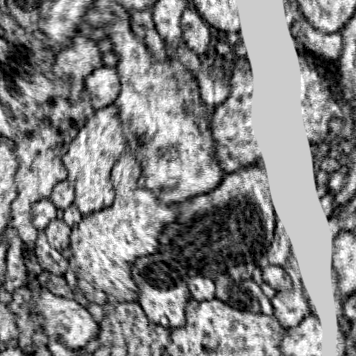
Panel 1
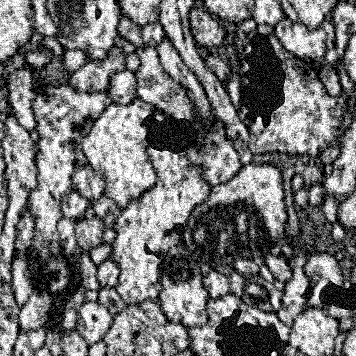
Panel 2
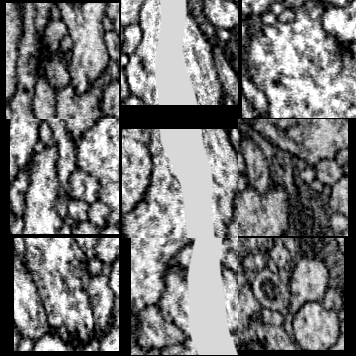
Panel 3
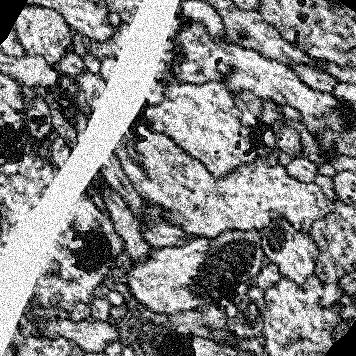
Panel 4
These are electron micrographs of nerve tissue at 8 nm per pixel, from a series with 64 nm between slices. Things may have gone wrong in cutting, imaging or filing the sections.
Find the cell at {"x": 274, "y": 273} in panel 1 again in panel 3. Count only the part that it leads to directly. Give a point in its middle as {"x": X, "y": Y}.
{"x": 282, "y": 258}

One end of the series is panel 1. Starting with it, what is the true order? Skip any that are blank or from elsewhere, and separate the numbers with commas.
1, 2, 4, 3

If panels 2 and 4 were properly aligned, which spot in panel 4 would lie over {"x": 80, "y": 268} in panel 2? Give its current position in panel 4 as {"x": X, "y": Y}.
{"x": 318, "y": 146}

